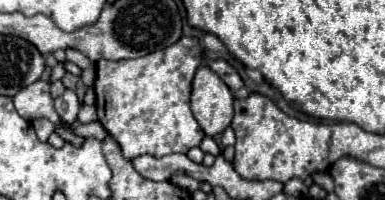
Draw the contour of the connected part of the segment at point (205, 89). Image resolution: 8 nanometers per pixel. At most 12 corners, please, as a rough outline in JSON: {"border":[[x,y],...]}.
{"border":[[208,68],[192,82],[192,114],[206,136],[234,116],[230,88]]}

